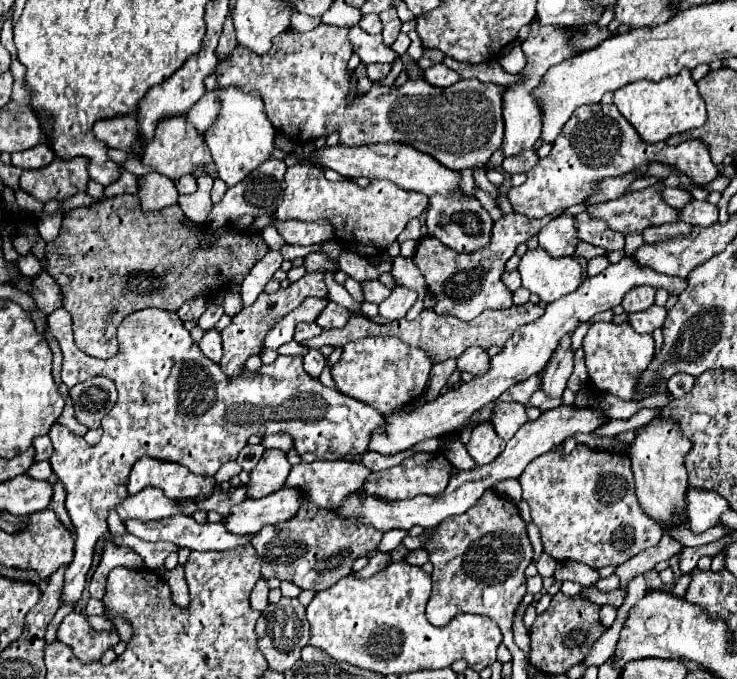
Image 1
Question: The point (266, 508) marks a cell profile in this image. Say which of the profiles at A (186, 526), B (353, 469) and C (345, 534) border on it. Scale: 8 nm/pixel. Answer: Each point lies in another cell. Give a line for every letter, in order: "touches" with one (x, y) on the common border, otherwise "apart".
A: touches (233, 532)
B: touches (299, 488)
C: touches (284, 520)

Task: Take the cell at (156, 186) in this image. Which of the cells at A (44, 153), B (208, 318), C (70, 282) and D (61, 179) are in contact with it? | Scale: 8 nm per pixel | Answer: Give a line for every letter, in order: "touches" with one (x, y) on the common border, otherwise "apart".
A: apart
B: apart
C: touches (151, 209)
D: apart

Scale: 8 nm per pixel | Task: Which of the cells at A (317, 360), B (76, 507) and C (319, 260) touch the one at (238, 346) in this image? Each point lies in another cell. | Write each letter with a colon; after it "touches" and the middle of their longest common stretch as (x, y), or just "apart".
A: apart
B: touches (227, 375)
C: touches (314, 271)

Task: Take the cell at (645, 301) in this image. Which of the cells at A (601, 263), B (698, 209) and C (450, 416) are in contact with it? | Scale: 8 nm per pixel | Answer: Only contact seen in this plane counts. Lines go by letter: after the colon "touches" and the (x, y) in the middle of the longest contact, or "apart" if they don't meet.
A: apart
B: apart
C: touches (638, 286)

